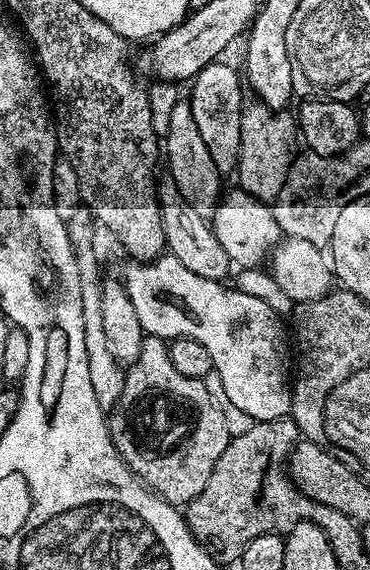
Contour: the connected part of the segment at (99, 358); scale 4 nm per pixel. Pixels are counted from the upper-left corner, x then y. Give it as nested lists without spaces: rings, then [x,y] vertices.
[[[84,206],[73,209],[65,221],[65,229],[71,238],[73,252],[77,256],[77,265],[81,275],[81,297],[83,298],[83,342],[87,346],[87,370],[91,370],[91,386],[95,386],[95,398],[102,410],[109,410],[123,394],[125,372],[123,366],[111,354],[107,346],[107,334],[103,331],[103,310],[101,309],[101,277],[97,274],[97,252],[93,249],[93,213]]]

